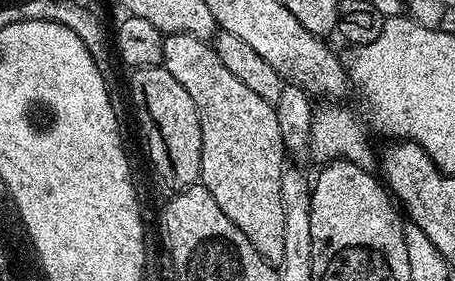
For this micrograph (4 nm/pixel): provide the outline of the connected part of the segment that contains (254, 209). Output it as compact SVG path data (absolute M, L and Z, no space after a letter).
M168 33L164 36L161 65L162 68L169 71L169 75L173 75L173 79L177 79L177 83L181 83L181 87L185 87L185 91L189 91L189 95L193 98L193 103L197 107L197 115L201 123L201 171L199 172L201 184L209 191L209 195L213 195L213 199L217 199L217 207L221 207L221 211L225 211L225 215L229 215L229 219L233 219L233 223L237 223L241 235L245 235L249 239L249 243L253 243L255 250L265 260L272 263L279 262L285 248L285 211L281 211L281 175L285 168L285 150L281 139L281 127L277 127L274 104L261 99L261 95L256 95L252 89L245 87L245 83L241 83L241 79L236 79L225 68L225 63L221 63L221 59L217 59L214 44L197 39L188 33Z

